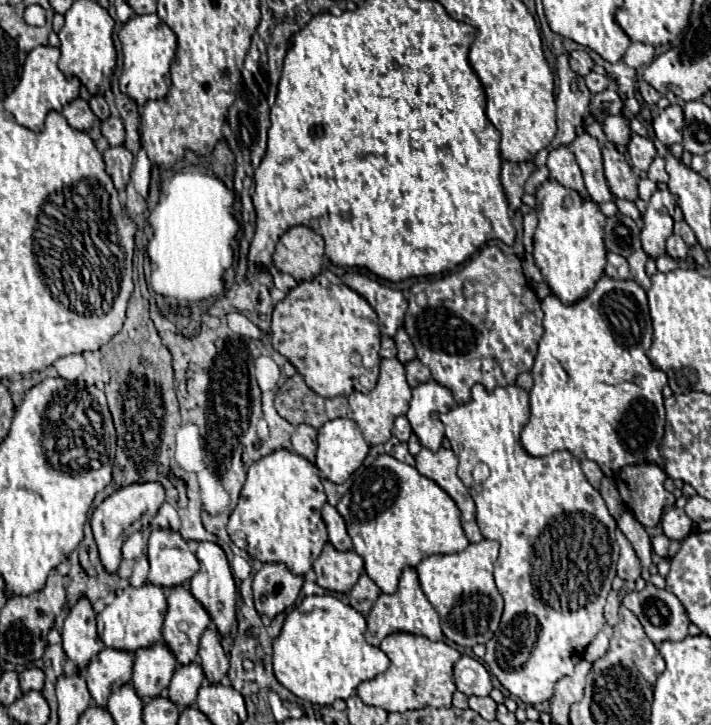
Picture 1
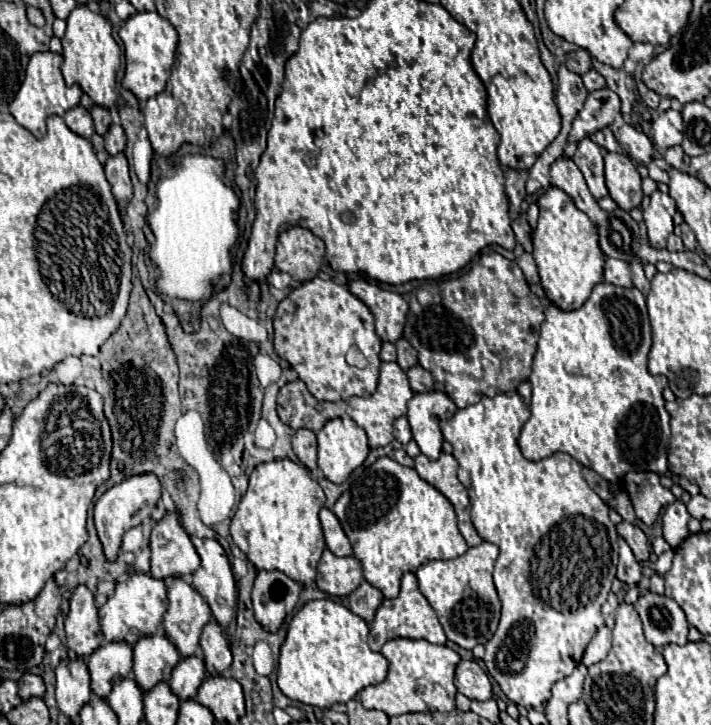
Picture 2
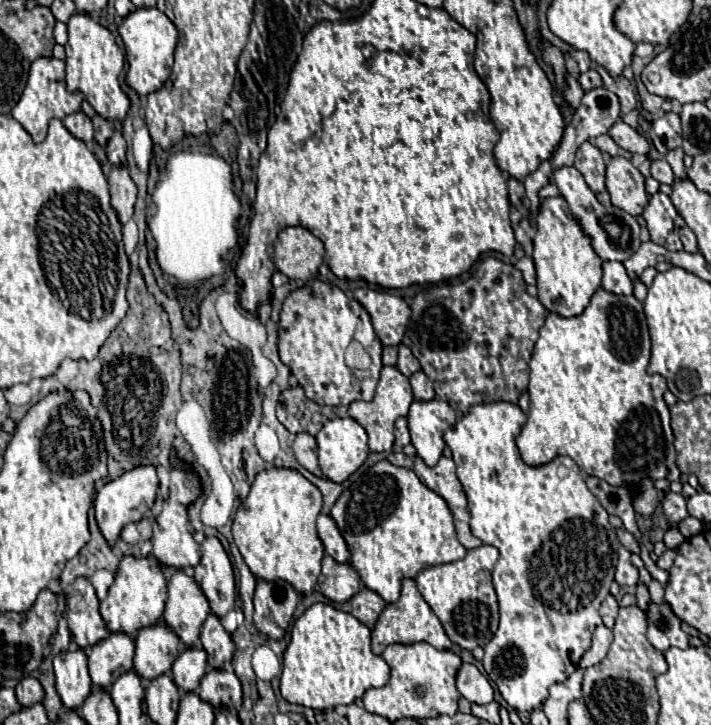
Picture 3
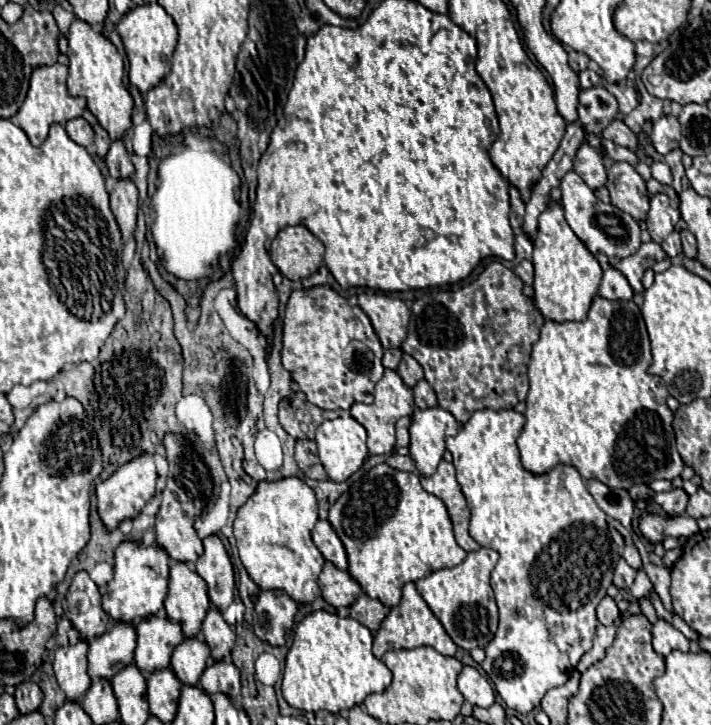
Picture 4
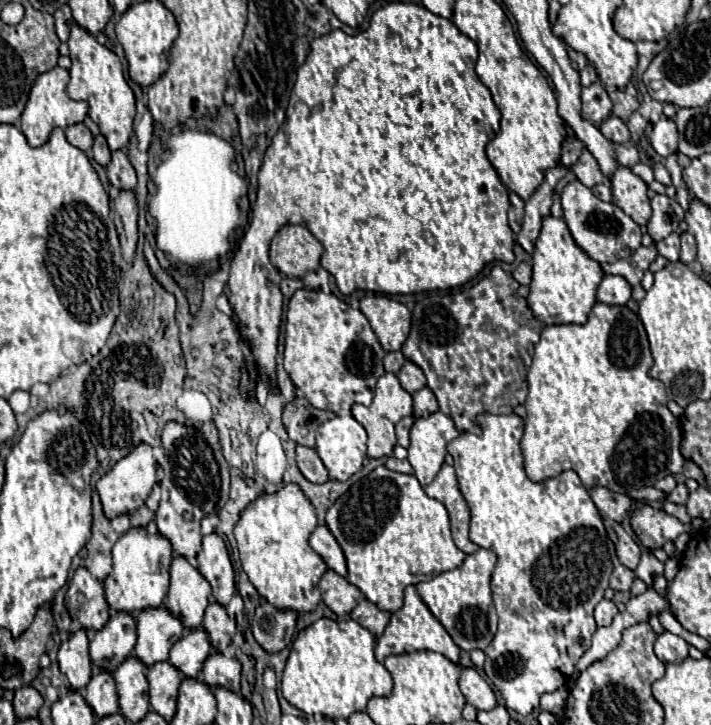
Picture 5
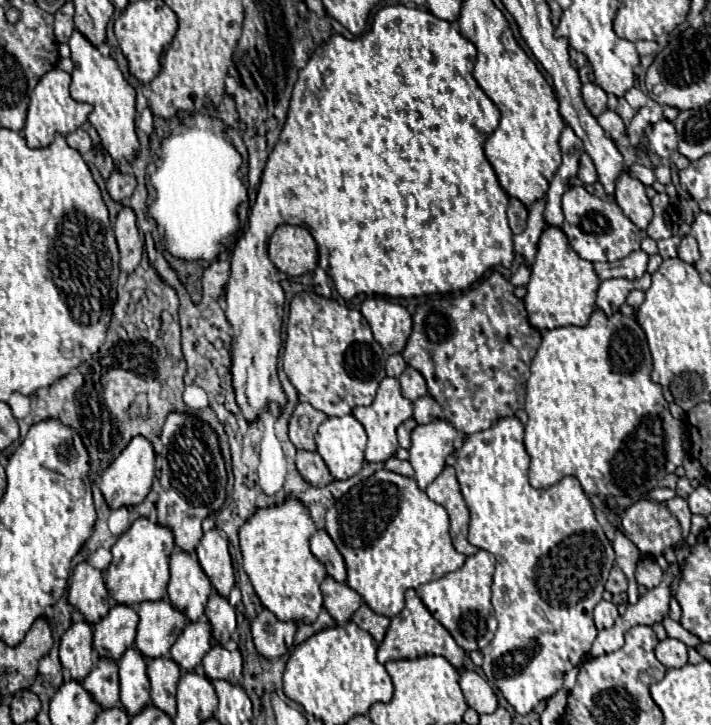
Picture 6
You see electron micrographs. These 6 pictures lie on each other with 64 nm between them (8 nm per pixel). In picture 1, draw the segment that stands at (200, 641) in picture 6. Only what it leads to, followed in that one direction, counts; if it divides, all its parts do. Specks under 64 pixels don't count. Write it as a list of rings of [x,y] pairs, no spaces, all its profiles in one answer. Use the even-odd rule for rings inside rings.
[[[188,664],[188,666],[178,666],[174,672],[174,678],[168,686],[168,698],[178,704],[178,708],[188,708],[194,706],[198,688],[204,682],[202,668],[198,664]]]

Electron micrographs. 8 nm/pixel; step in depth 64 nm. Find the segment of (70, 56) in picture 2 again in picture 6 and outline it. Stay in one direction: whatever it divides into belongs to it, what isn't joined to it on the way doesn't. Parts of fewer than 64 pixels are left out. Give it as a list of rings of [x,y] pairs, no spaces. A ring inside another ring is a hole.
[[[78,30],[72,32],[72,38],[70,38],[68,46],[72,50],[72,62],[74,62],[70,94],[78,102],[88,102],[92,106],[92,112],[90,112],[88,120],[92,122],[96,132],[100,134],[102,146],[114,158],[114,164],[122,172],[126,172],[128,170],[128,162],[140,150],[140,142],[138,142],[136,126],[134,126],[134,118],[136,118],[136,108],[134,108],[136,92],[124,80],[124,76],[122,76],[122,72],[118,68],[118,62],[114,58],[110,58],[110,56],[104,56]]]

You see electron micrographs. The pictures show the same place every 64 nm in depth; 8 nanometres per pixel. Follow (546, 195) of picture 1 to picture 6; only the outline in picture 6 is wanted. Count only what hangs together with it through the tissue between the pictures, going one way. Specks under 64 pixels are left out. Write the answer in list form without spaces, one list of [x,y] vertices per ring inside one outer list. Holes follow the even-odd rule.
[[[544,228],[538,240],[536,260],[532,264],[532,278],[526,286],[528,294],[524,298],[530,324],[538,330],[552,330],[568,324],[586,326],[590,314],[596,308],[594,300],[598,286],[600,278],[594,270],[594,264],[582,260],[574,252],[574,248],[570,248],[570,242],[566,240],[562,228]]]

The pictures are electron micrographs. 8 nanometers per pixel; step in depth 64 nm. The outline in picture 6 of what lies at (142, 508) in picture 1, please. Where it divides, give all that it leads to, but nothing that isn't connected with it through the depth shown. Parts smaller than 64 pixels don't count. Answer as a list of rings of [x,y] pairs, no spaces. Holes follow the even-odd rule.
[[[136,436],[132,438],[132,442],[126,446],[126,450],[104,470],[102,474],[102,484],[100,484],[100,492],[106,500],[106,504],[114,510],[114,508],[122,508],[122,506],[136,506],[140,504],[146,494],[150,492],[152,488],[152,482],[154,482],[154,466],[156,458],[154,458],[154,450],[152,450],[152,444],[142,438],[142,436]]]

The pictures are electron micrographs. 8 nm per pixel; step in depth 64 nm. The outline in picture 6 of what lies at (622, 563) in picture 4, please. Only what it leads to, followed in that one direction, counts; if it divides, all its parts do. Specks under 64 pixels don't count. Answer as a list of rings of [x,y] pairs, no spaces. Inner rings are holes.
[[[614,566],[610,572],[610,578],[606,582],[606,590],[612,594],[620,594],[620,592],[626,592],[626,588],[628,588],[628,580],[626,580],[624,572],[618,566]]]

